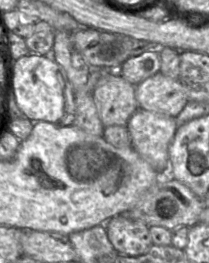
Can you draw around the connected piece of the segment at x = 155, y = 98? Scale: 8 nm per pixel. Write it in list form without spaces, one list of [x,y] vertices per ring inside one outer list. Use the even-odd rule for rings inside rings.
[[[158,72],[135,87],[138,108],[176,118],[188,102],[181,82]]]

